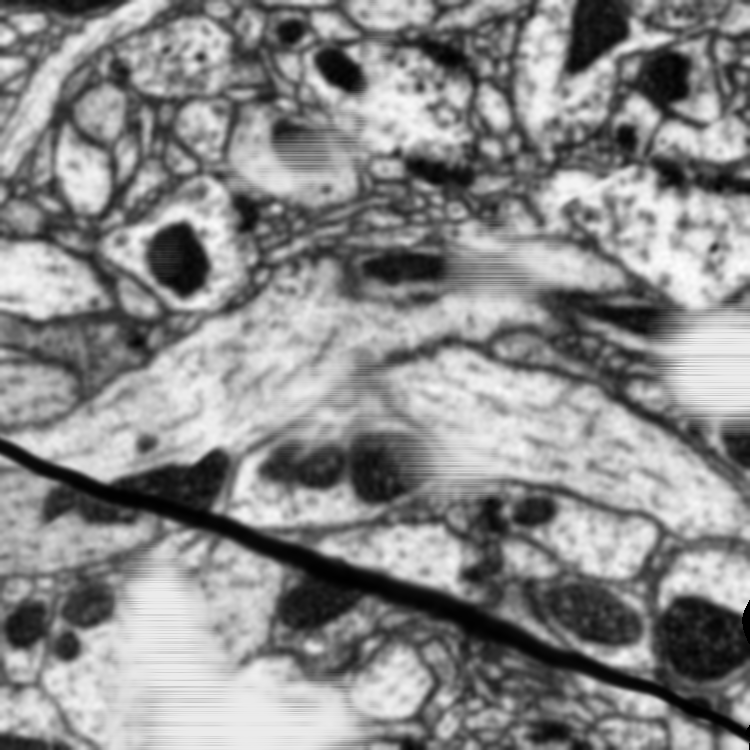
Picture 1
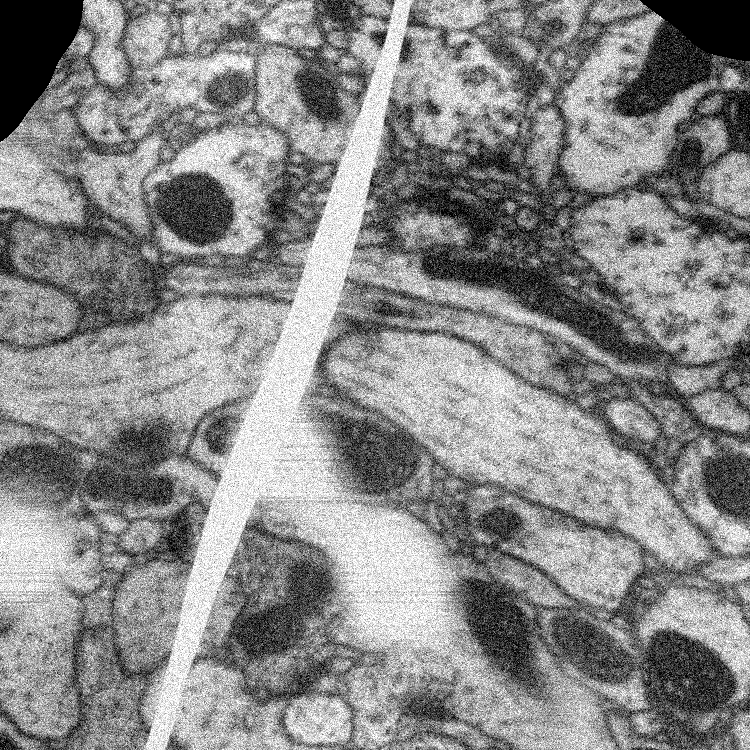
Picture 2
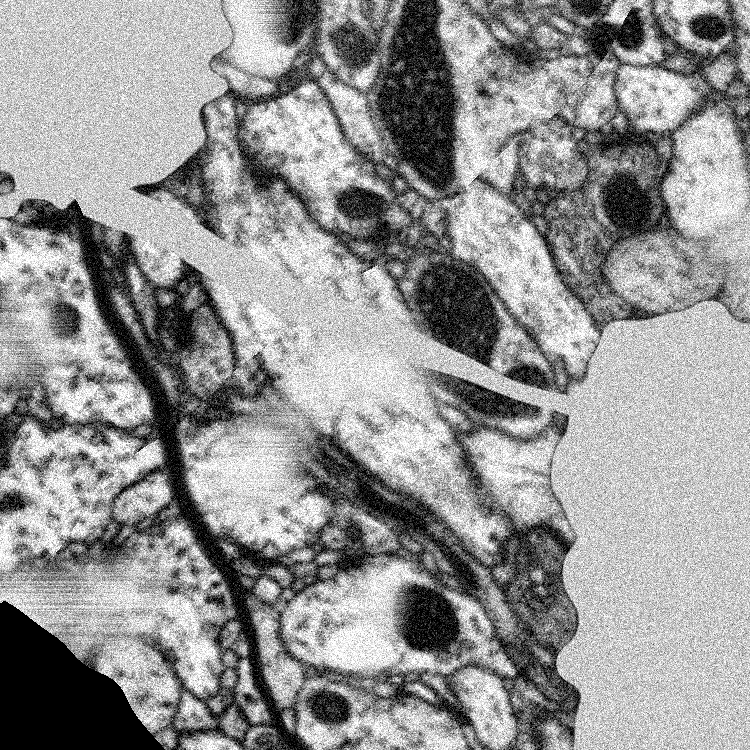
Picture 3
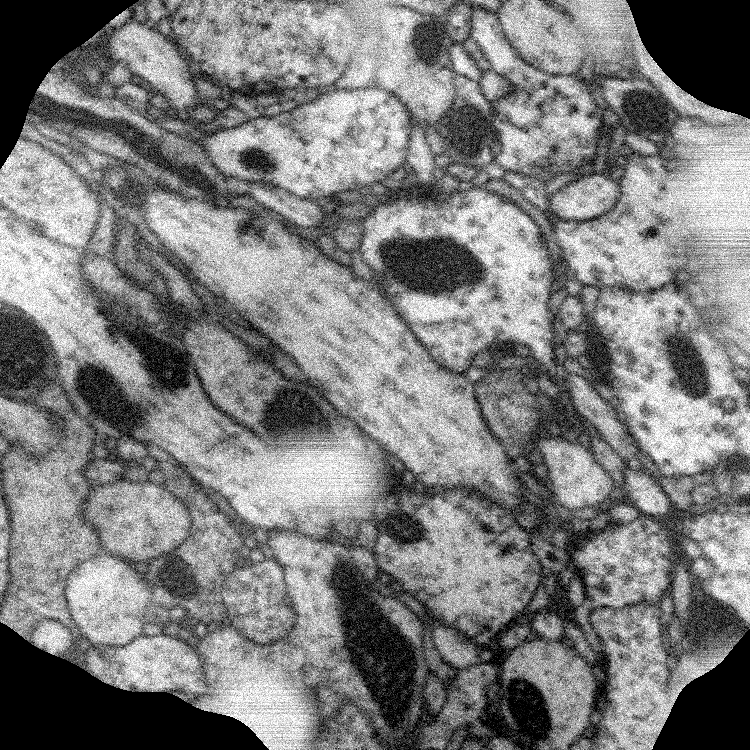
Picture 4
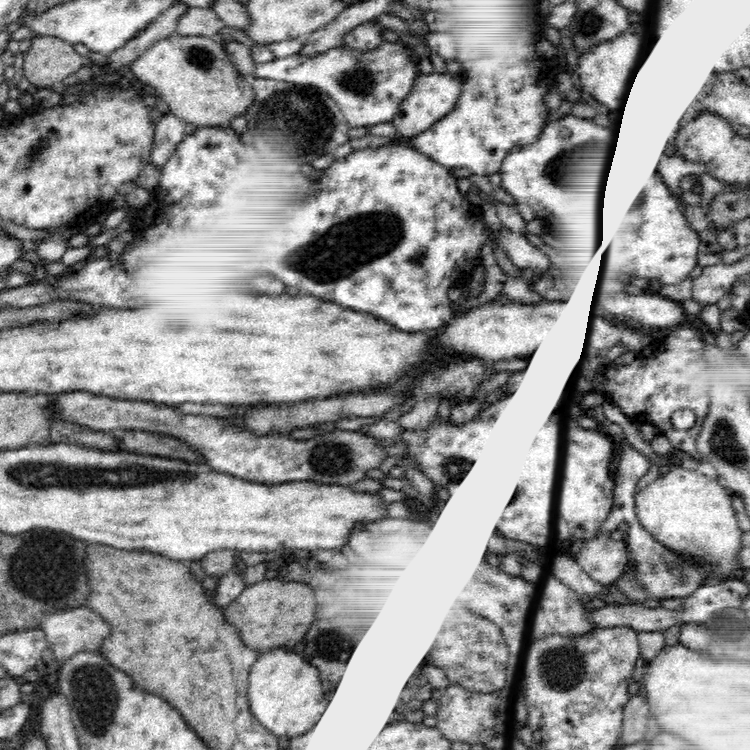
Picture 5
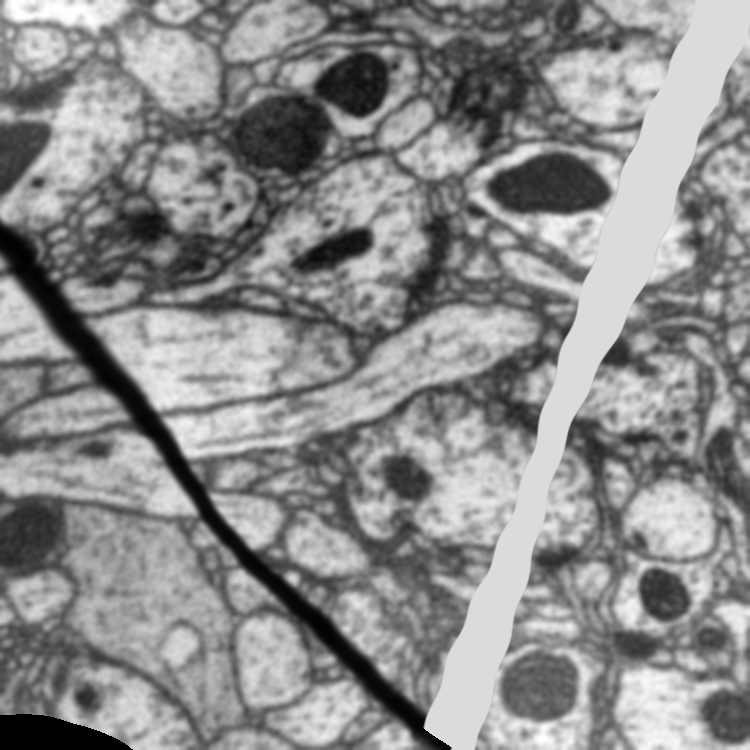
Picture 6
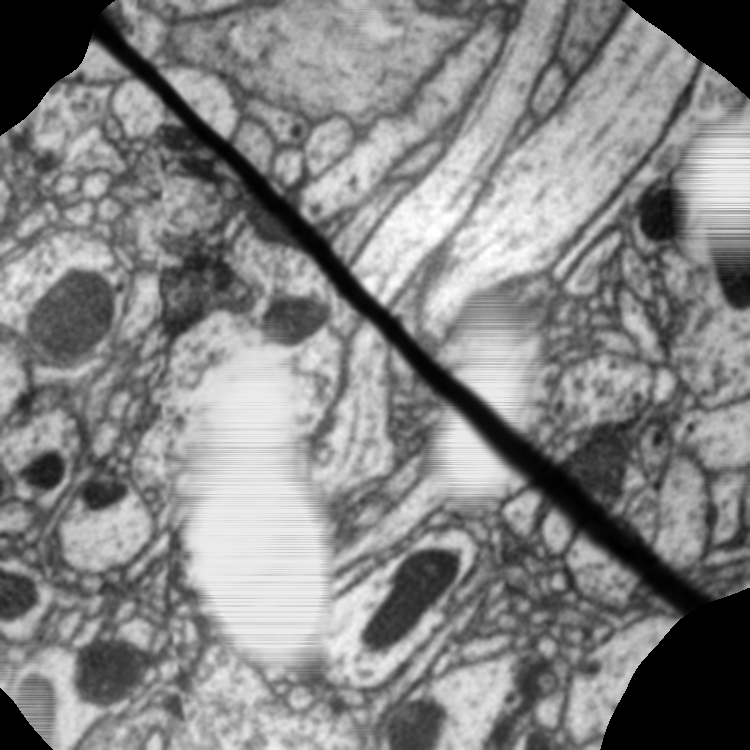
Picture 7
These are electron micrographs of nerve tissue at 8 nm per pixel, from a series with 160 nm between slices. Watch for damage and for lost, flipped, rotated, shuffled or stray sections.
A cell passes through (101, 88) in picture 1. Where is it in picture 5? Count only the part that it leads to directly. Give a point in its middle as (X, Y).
(48, 63)

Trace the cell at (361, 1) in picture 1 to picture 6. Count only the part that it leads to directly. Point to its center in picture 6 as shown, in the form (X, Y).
(277, 20)

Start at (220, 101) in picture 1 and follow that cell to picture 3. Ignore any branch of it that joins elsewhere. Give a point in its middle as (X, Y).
(403, 739)

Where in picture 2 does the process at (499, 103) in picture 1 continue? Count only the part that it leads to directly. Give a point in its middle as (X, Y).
(548, 128)

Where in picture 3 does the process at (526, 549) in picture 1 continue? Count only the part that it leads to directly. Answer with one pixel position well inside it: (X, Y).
(351, 105)

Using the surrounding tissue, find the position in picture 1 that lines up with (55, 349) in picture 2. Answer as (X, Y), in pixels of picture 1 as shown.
(48, 425)

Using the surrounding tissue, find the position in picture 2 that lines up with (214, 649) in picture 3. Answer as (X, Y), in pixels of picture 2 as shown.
(367, 50)

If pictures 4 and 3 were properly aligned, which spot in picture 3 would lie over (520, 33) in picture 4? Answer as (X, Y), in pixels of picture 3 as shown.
(172, 688)

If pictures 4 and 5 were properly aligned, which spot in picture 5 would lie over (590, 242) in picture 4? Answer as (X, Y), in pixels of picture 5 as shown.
(467, 132)

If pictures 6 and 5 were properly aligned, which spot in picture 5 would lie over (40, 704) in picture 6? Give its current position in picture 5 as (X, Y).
(80, 737)

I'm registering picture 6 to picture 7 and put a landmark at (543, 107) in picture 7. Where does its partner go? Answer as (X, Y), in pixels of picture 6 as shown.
(63, 372)

